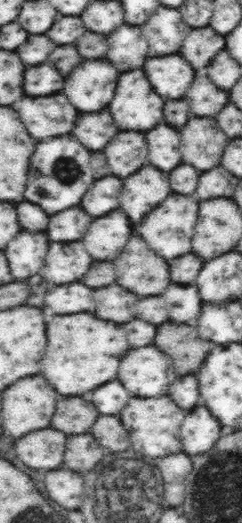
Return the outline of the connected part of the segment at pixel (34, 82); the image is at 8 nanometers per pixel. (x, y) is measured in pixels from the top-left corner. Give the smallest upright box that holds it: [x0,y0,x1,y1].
[23,64,63,96]

